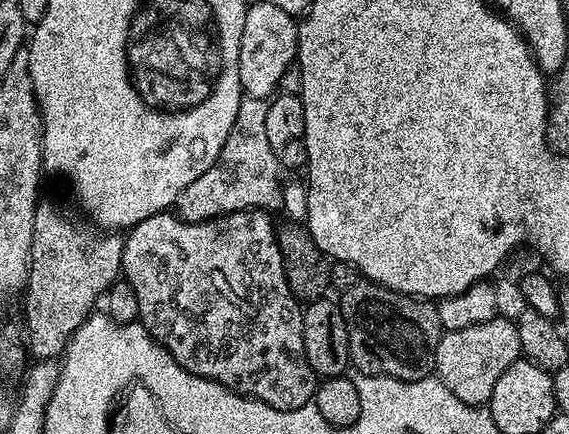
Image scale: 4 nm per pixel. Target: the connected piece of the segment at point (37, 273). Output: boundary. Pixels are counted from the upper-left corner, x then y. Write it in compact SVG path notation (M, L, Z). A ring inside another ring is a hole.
M40 202L35 206L35 217L33 218L33 238L31 239L31 259L29 261L29 267L27 269L27 282L25 285L25 291L21 296L21 304L23 300L23 320L21 319L22 327L25 329L25 344L29 349L32 357L39 360L49 360L58 357L60 353L67 347L67 341L77 329L83 325L83 321L88 316L92 315L94 306L96 307L97 301L102 297L102 294L110 284L114 284L116 280L120 279L121 269L123 267L123 241L124 237L119 234L104 234L102 231L96 230L94 227L88 226L86 223L74 224L69 217L63 212L58 212L51 204L46 202Z

